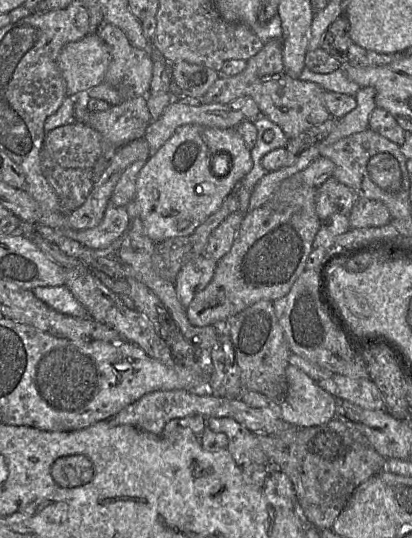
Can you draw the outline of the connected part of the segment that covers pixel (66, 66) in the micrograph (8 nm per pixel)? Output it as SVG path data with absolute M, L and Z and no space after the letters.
M91 32L79 41L67 43L58 57L67 96L77 99L102 83L110 59L109 49L97 32Z

